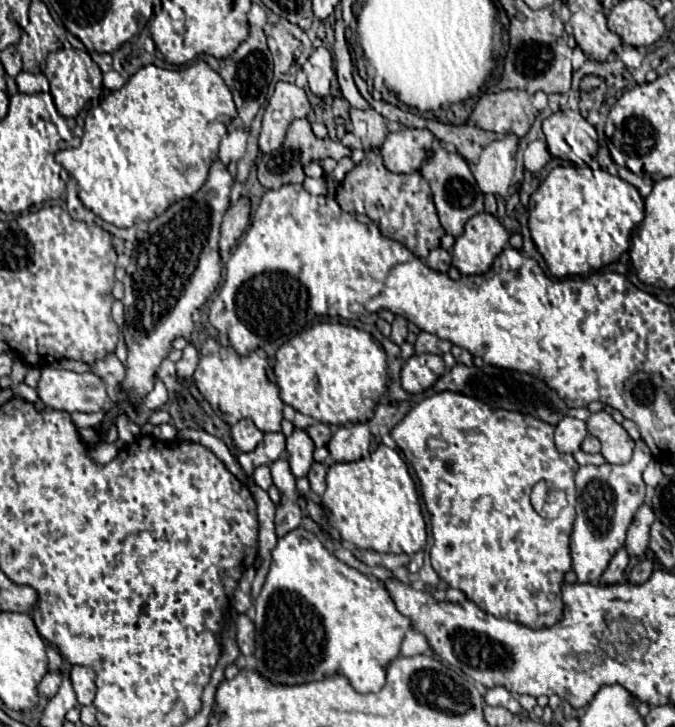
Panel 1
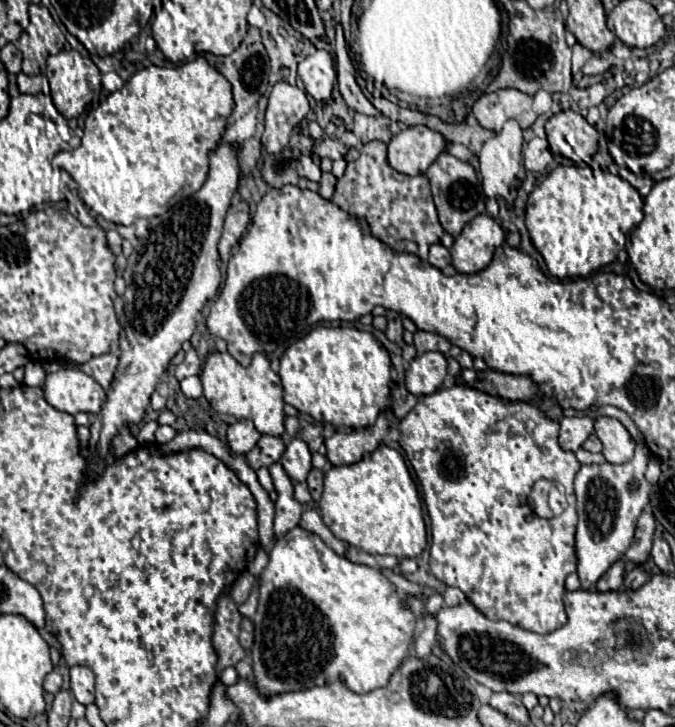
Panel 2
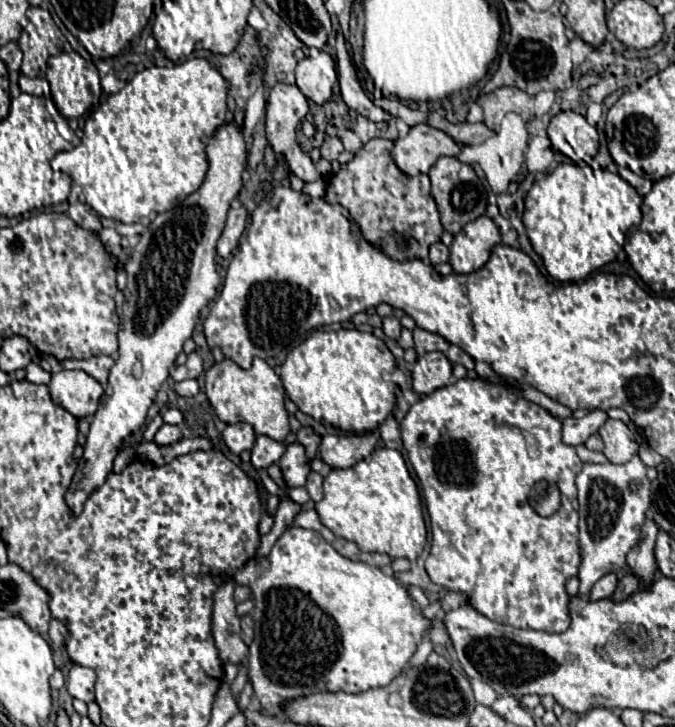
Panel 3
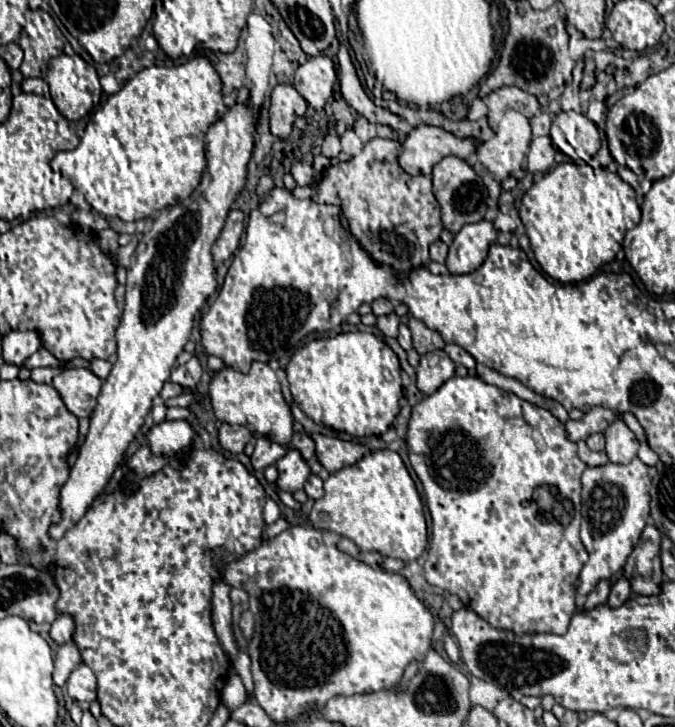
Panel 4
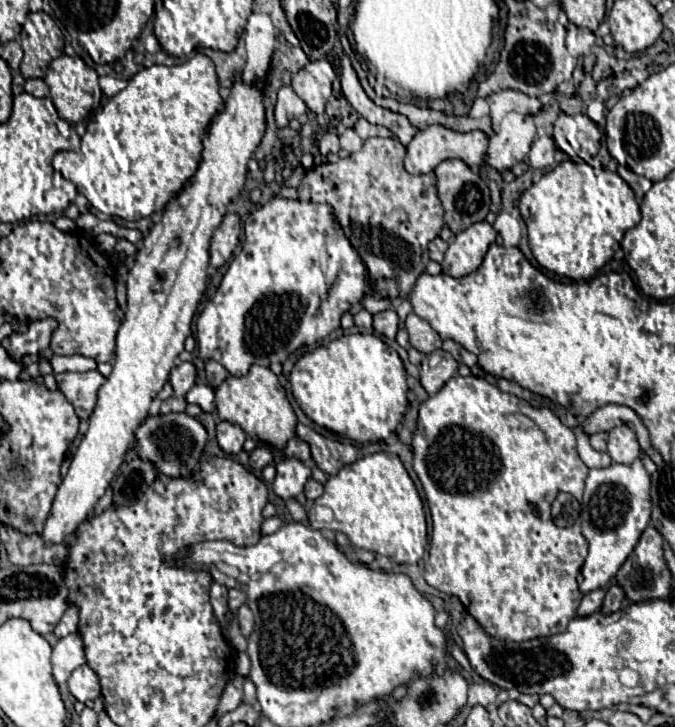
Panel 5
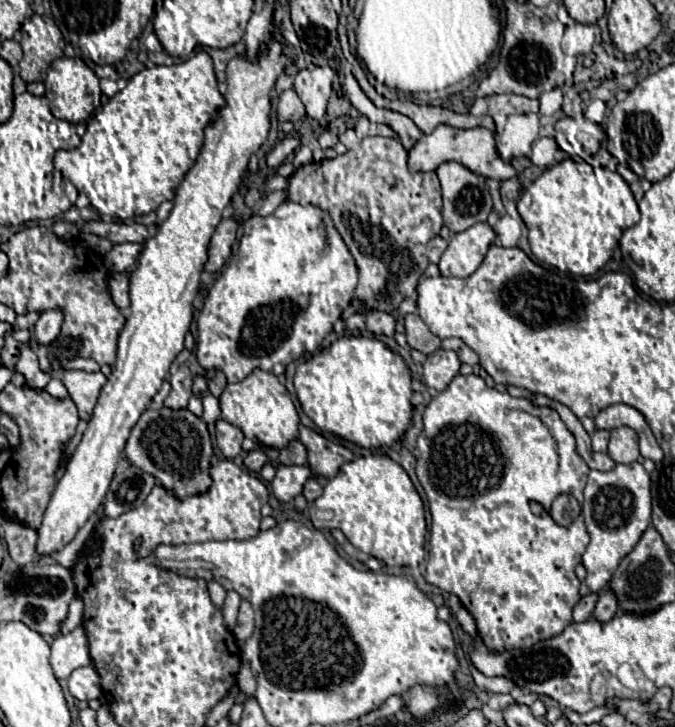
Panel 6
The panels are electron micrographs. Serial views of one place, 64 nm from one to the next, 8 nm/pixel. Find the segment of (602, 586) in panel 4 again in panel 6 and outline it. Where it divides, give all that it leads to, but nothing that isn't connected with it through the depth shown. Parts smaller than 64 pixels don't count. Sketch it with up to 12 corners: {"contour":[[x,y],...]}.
{"contour":[[588,594],[572,610],[574,622],[592,616],[598,594]]}

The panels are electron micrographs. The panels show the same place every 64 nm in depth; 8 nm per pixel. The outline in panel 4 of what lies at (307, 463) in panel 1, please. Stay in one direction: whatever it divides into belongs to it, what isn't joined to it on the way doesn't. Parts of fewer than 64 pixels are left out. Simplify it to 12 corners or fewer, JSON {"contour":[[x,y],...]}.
{"contour":[[296,450],[276,462],[276,486],[302,490],[310,468]]}

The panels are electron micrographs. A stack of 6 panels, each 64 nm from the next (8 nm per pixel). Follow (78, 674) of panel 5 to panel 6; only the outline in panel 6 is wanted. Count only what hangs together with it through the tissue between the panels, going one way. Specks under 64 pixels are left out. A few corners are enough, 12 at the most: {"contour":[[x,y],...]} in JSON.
{"contour":[[94,666],[76,668],[68,678],[70,694],[94,700],[102,694]]}

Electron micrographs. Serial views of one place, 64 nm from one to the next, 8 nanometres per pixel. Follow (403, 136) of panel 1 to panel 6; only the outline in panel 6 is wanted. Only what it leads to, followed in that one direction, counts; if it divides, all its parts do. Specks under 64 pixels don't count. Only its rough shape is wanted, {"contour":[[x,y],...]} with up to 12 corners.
{"contour":[[440,124],[408,152],[412,172],[458,162],[474,174],[516,176],[488,128]]}

